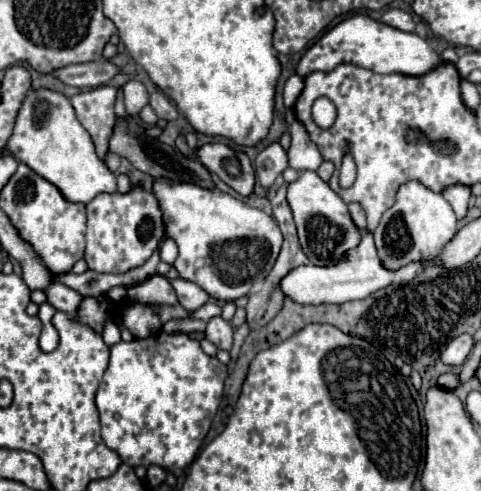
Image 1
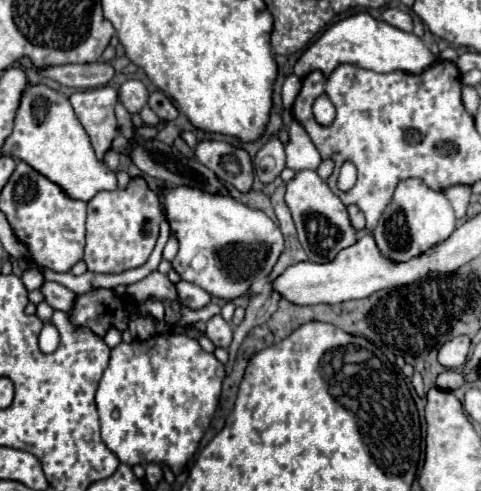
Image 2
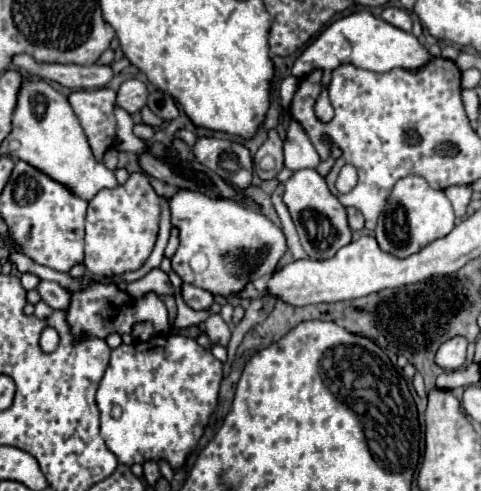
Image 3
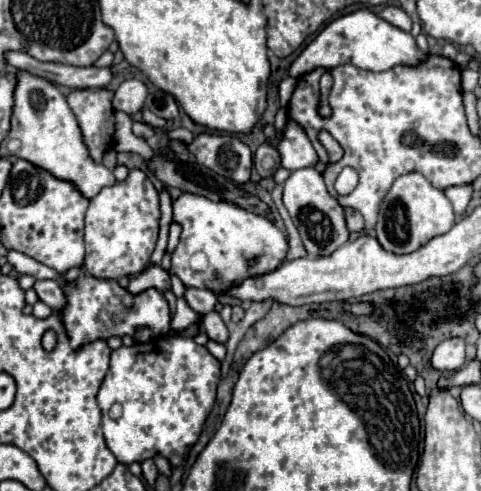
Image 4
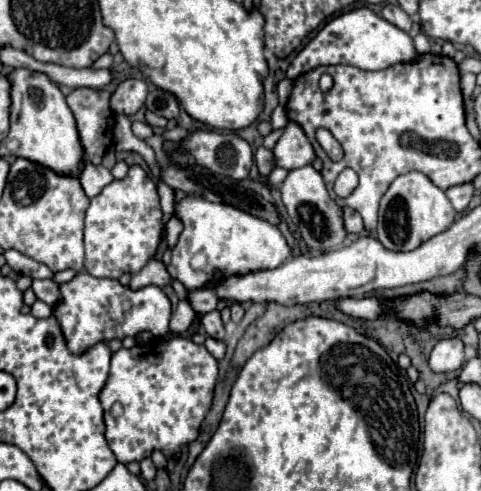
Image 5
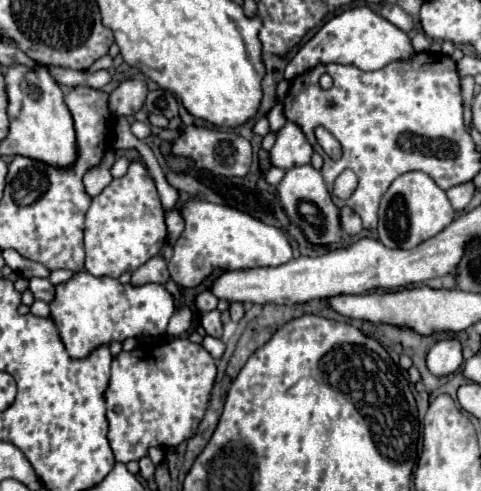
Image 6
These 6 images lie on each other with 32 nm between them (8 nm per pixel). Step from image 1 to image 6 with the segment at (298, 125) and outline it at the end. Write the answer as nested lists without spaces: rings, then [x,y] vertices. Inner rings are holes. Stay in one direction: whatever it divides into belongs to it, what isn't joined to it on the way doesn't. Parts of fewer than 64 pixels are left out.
[[[286,122],[284,128],[276,132],[276,142],[268,152],[270,164],[282,170],[308,164],[310,156],[312,156],[312,146],[308,144],[300,126],[294,122]]]

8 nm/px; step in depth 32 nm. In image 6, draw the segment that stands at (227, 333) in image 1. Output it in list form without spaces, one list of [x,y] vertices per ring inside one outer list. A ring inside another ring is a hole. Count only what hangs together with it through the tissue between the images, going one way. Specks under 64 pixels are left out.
[[[210,310],[202,314],[202,328],[206,330],[208,336],[220,338],[222,336],[222,322],[220,322],[220,312],[218,310]]]

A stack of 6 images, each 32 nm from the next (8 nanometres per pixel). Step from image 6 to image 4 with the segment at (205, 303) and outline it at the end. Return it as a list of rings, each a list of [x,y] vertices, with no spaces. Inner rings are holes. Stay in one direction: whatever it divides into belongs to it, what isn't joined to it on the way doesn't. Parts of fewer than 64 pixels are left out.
[[[186,288],[186,302],[190,304],[192,310],[196,310],[198,314],[208,314],[214,310],[216,306],[216,292],[212,290],[200,290],[200,288]]]

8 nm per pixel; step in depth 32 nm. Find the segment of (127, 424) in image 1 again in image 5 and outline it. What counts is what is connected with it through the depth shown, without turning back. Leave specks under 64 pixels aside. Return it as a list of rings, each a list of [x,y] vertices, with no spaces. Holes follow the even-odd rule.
[[[172,336],[170,340],[152,342],[152,344],[136,344],[126,350],[120,348],[112,354],[110,376],[100,392],[100,400],[104,406],[104,422],[106,422],[106,440],[118,462],[140,462],[148,458],[152,450],[162,450],[166,456],[178,458],[180,446],[192,442],[198,436],[198,428],[212,404],[214,384],[218,378],[218,362],[210,356],[210,352],[202,344],[194,344],[190,338]],[[114,404],[122,404],[122,416],[112,416],[110,408]]]

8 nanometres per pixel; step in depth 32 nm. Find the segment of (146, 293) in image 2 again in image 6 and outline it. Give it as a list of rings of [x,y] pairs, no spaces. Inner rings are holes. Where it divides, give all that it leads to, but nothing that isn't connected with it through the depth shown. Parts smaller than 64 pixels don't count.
[[[162,254],[150,258],[146,264],[142,264],[138,270],[132,272],[132,284],[146,284],[146,282],[158,282],[166,284],[170,278],[166,270],[166,260]]]

